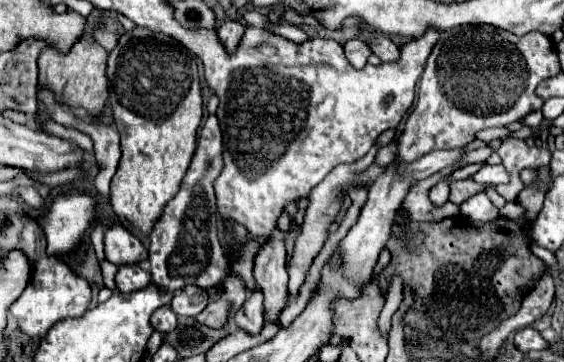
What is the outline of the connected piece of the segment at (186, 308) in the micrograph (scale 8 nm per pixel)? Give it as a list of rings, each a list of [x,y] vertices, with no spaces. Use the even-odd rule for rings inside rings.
[[[183,287],[181,291],[175,293],[175,297],[171,301],[171,309],[175,311],[175,315],[195,317],[207,307],[207,303],[209,303],[207,299],[209,299],[209,295],[201,287]]]

